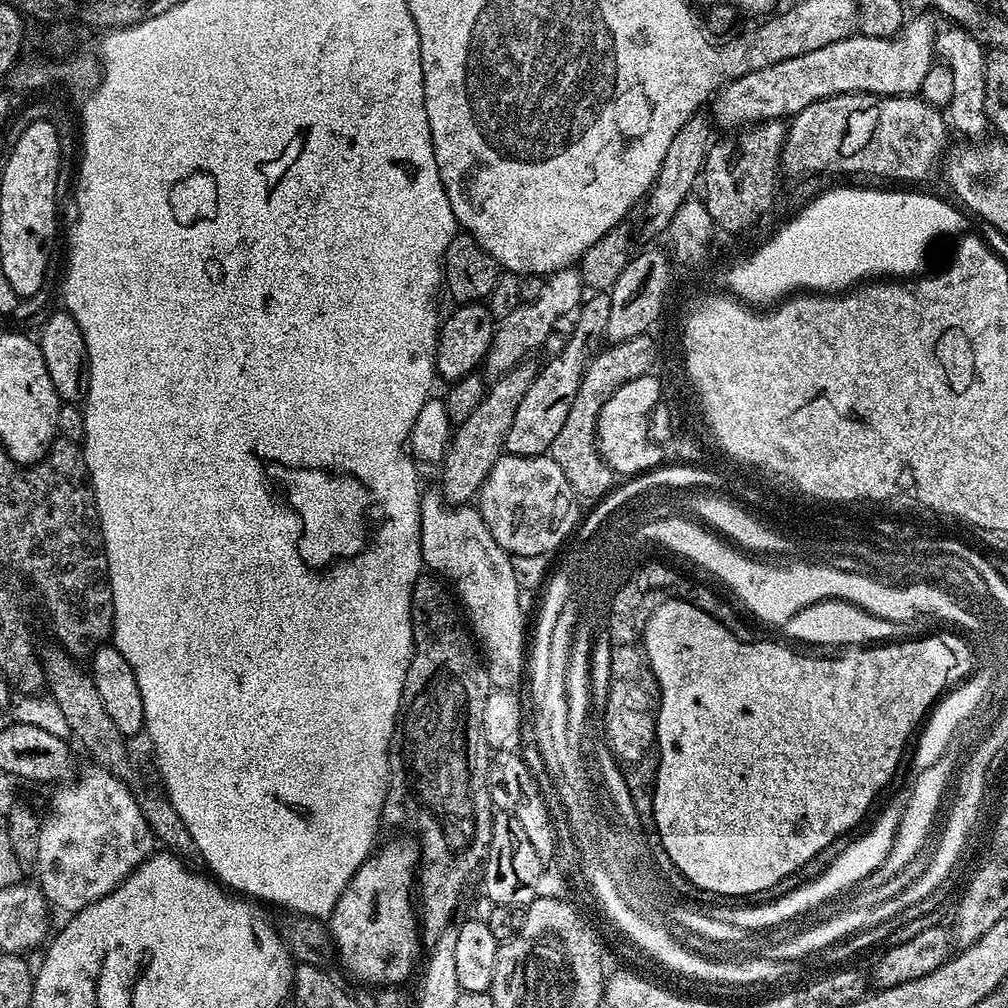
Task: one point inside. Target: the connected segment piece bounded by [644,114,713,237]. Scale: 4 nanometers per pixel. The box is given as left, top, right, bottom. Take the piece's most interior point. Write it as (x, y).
(682, 168)

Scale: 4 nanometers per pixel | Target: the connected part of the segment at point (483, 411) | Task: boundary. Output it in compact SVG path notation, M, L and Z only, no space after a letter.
M535 359L522 361L517 368L505 372L495 381L496 384L487 389L474 414L466 418L452 434L452 442L448 446L448 453L444 456L439 487L442 495L453 506L464 506L475 501L480 494L480 488L486 482L490 470L505 455L504 443L510 434L510 426L514 422L514 414L518 414L518 402L526 398L526 390L534 382L538 374Z

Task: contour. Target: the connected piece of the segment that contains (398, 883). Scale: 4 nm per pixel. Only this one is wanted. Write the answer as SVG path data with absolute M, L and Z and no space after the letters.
M415 839L394 840L382 848L377 847L358 869L348 888L340 896L326 923L332 933L335 955L341 964L358 980L371 986L400 986L416 968L420 956L422 924L414 903L414 885L421 867L420 846Z

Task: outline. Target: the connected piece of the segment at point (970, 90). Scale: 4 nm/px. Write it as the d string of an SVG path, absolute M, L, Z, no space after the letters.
M957 26L941 27L936 32L934 45L935 55L939 63L944 64L954 74L954 98L946 109L947 119L951 127L956 128L964 138L980 138L984 131L989 131L988 114L986 112L986 48L980 40L971 36L964 28Z

